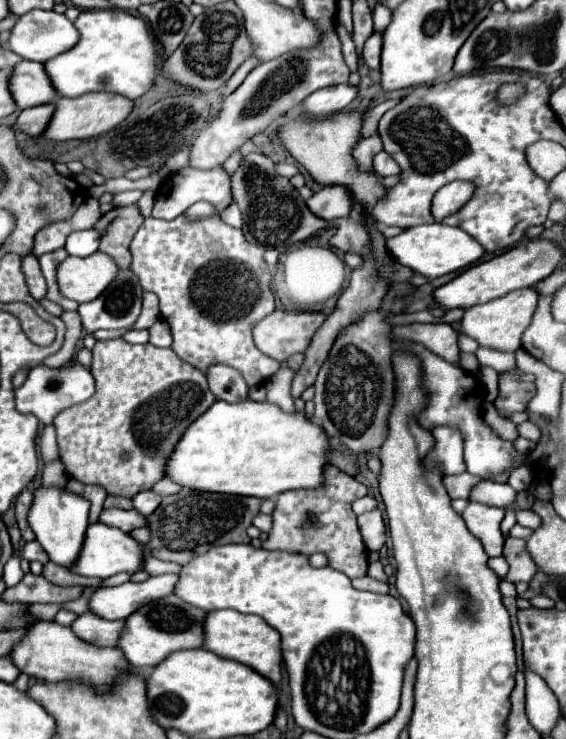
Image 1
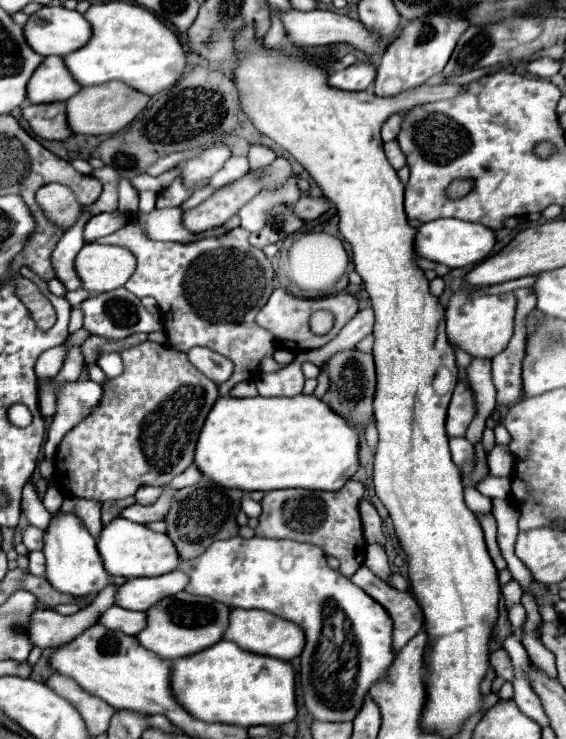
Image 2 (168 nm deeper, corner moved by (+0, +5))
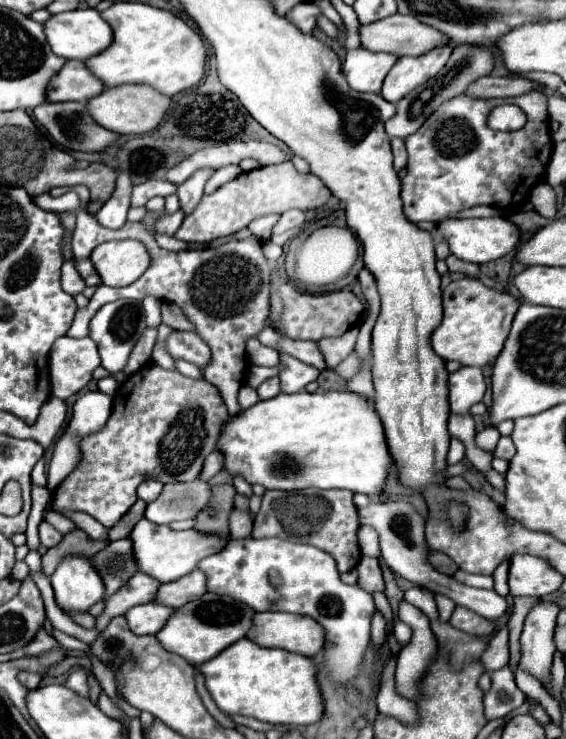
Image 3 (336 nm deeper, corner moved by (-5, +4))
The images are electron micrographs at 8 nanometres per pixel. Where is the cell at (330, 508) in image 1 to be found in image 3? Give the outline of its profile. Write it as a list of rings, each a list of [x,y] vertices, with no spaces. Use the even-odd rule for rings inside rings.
[[[303,489],[303,491],[265,491],[261,501],[261,511],[255,517],[251,537],[279,537],[293,543],[307,543],[327,551],[339,567],[339,573],[351,571],[359,559],[361,551],[357,545],[357,509],[353,505],[353,493],[343,489]]]

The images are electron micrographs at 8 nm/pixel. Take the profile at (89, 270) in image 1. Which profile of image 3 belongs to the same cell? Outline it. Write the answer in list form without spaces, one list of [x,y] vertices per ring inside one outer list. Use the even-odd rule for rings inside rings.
[[[109,241],[91,253],[91,261],[99,271],[103,285],[125,287],[137,281],[149,267],[151,257],[141,241]]]

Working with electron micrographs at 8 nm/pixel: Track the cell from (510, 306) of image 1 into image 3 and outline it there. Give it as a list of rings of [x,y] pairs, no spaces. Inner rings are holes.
[[[457,279],[443,289],[443,319],[431,335],[431,345],[443,361],[457,361],[461,365],[489,365],[503,349],[503,341],[511,329],[511,321],[519,309],[519,301],[509,293],[499,293],[485,287],[477,279]]]

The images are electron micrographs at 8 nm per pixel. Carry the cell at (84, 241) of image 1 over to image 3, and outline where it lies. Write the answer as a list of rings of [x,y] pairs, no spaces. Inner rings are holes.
[[[119,171],[117,177],[117,187],[109,201],[97,211],[97,221],[107,227],[107,229],[119,229],[127,221],[127,211],[129,211],[129,199],[131,199],[131,179],[127,173]]]

